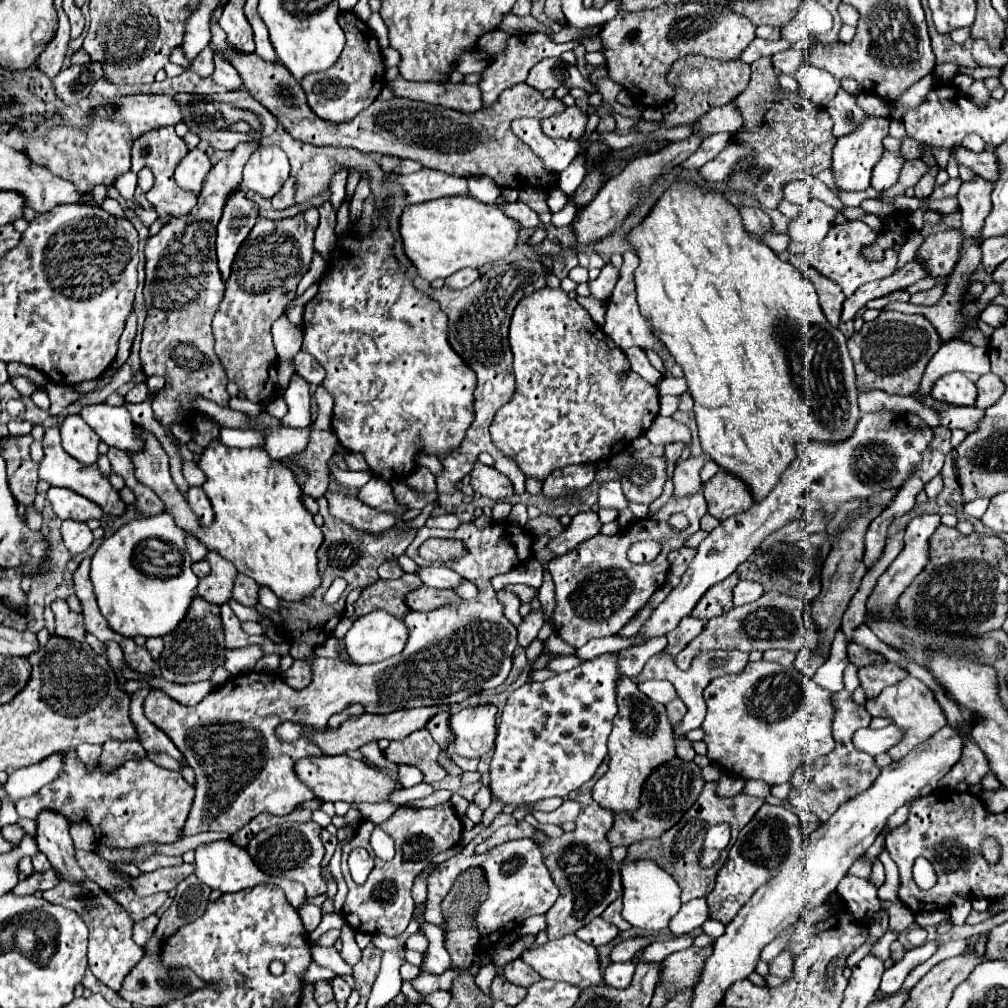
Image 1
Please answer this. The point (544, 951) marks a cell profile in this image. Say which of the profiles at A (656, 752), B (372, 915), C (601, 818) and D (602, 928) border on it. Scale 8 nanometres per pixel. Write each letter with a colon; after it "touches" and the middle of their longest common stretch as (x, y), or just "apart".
A: apart
B: apart
C: touches (561, 937)
D: touches (584, 941)

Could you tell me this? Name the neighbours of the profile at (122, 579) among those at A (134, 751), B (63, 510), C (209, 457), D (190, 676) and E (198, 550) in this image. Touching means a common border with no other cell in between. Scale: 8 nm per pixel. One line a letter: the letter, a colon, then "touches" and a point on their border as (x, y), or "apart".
A: apart
B: apart
C: touches (175, 523)
D: touches (181, 621)
E: touches (187, 549)

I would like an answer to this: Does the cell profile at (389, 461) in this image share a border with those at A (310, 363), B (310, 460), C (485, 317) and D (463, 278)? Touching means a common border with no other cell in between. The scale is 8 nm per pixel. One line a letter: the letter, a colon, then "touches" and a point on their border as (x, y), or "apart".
A: touches (318, 363)
B: touches (334, 435)
C: touches (458, 355)
D: apart

